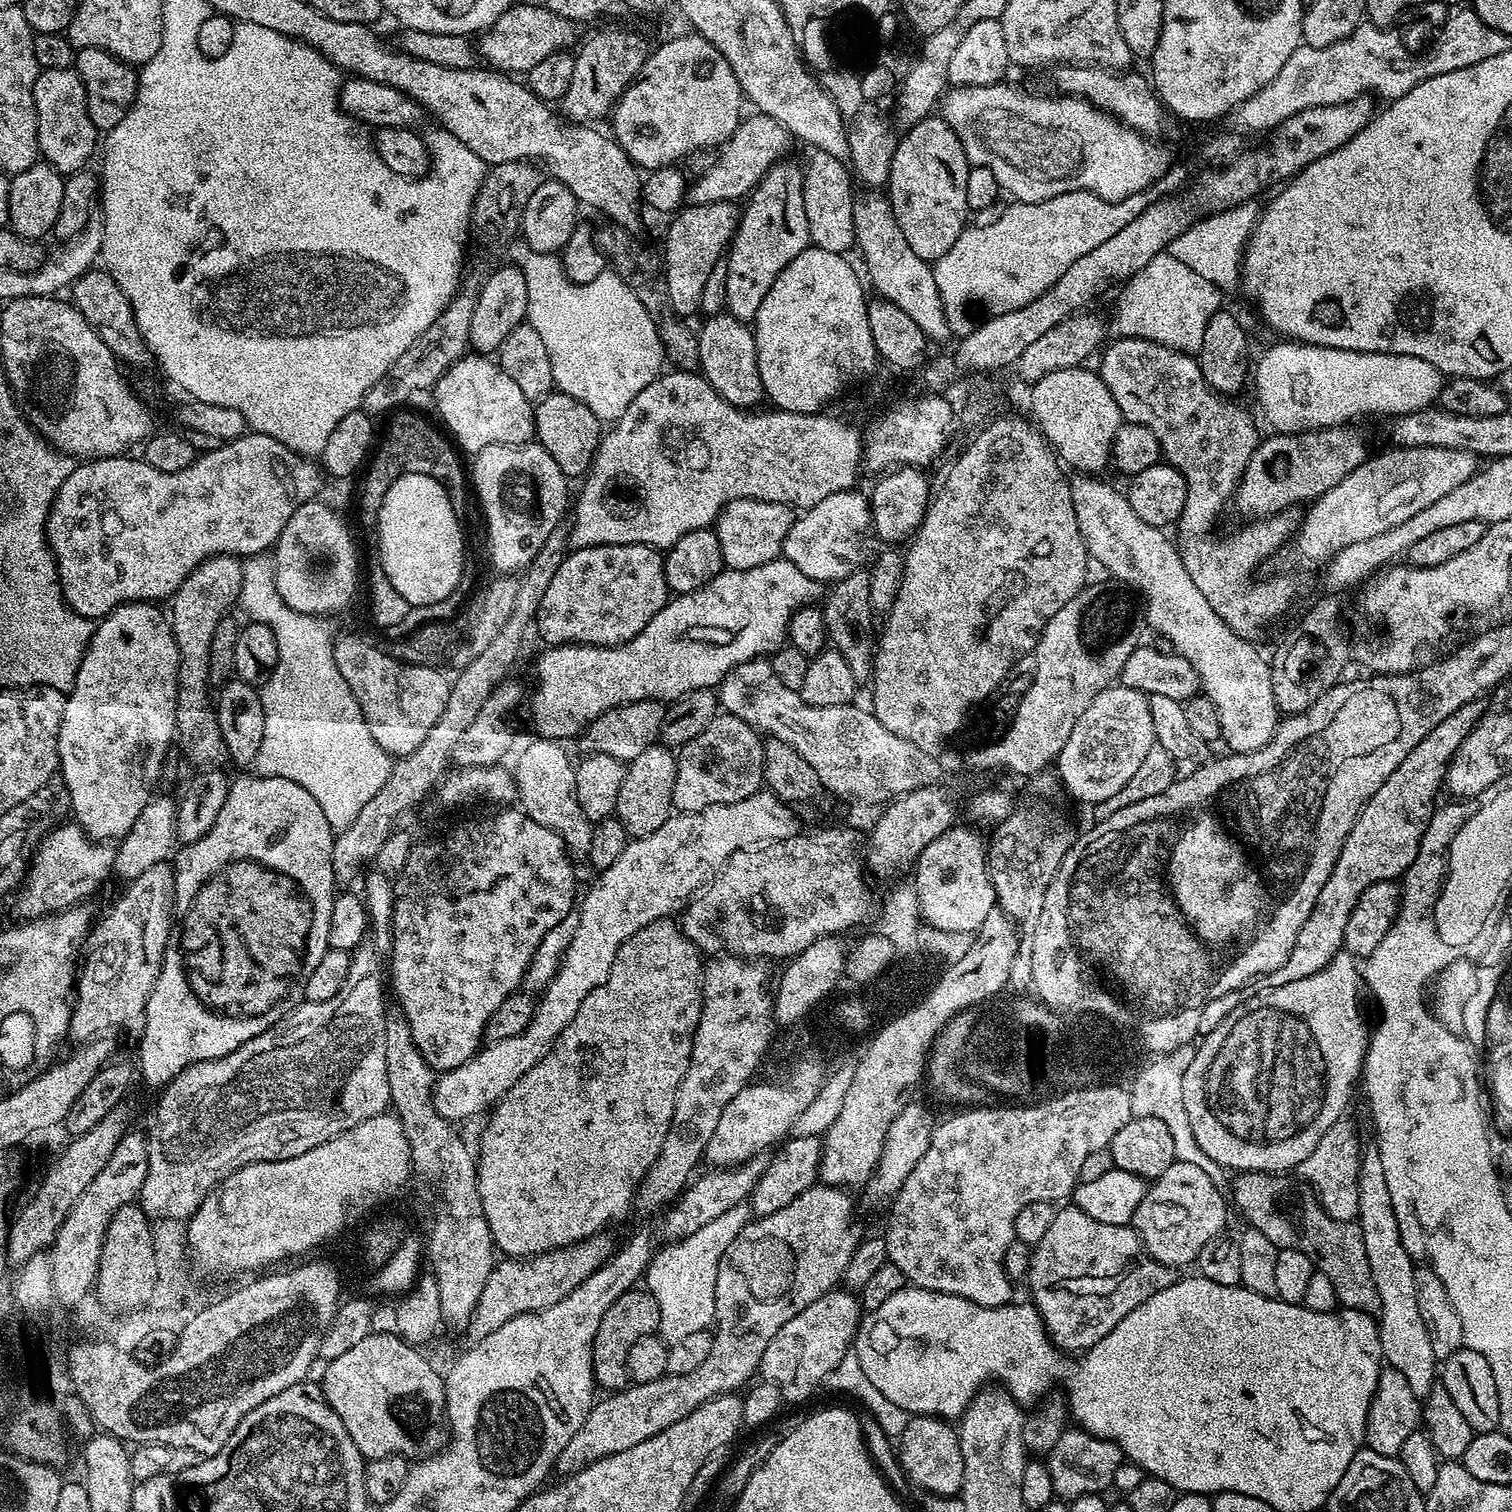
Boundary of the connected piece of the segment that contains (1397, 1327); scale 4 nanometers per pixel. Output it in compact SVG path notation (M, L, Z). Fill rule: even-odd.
M1386 1240L1384 1248L1366 1248L1366 1258L1370 1258L1370 1274L1374 1274L1374 1286L1380 1299L1378 1323L1387 1367L1398 1370L1404 1378L1438 1378L1432 1339L1426 1330L1426 1322L1422 1322L1422 1310L1418 1310L1418 1268L1412 1256L1402 1240Z

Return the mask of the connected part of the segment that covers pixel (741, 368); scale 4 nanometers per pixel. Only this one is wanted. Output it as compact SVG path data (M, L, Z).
M727 314L709 316L703 321L705 324L698 328L698 354L700 355L699 371L708 385L719 396L726 398L735 408L752 410L757 407L759 400L765 399L762 378L758 374L758 358L756 357L756 334L745 321Z

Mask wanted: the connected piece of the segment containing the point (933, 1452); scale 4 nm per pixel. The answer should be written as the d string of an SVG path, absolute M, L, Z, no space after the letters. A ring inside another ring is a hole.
M912 1416L906 1430L898 1437L898 1461L909 1485L917 1484L924 1494L959 1497L964 1463L960 1437L949 1421L938 1416Z

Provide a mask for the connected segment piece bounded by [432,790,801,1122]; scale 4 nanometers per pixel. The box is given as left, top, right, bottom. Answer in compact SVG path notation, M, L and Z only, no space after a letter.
M761 790L750 798L742 798L742 802L710 806L701 812L673 814L666 822L662 822L662 826L658 826L658 830L654 830L654 834L629 839L626 850L622 850L622 854L614 861L614 866L599 873L595 877L597 880L589 886L584 901L583 896L579 901L578 915L574 920L569 946L551 982L539 993L526 1030L522 1030L522 1034L514 1034L510 1038L502 1038L498 1042L481 1047L476 1055L470 1057L462 1066L439 1073L436 1087L432 1089L432 1106L437 1115L443 1120L457 1122L456 1120L468 1120L479 1112L487 1113L512 1089L514 1082L518 1082L518 1078L522 1078L522 1074L530 1070L530 1066L534 1066L548 1053L558 1034L562 1034L562 1030L566 1030L574 1014L578 1014L578 1006L586 1002L586 994L590 994L598 986L602 986L602 982L606 982L616 951L631 936L638 934L638 930L650 926L656 920L671 917L671 912L679 913L689 903L690 897L699 893L715 876L716 871L736 852L797 835L801 828L792 812L795 811L776 799L773 792Z

